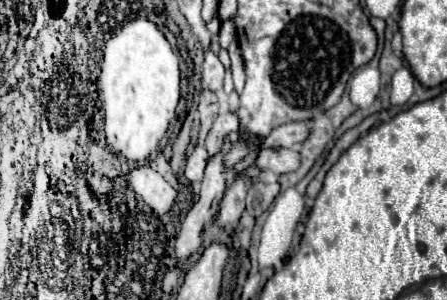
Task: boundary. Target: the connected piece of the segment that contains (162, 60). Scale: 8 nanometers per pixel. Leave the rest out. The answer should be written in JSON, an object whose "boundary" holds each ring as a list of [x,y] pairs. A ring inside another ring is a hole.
{"boundary":[[[143,17],[125,21],[111,34],[103,45],[99,75],[105,107],[105,137],[125,161],[143,163],[155,155],[175,115],[175,107],[181,97],[179,57],[173,53],[157,25]]]}

